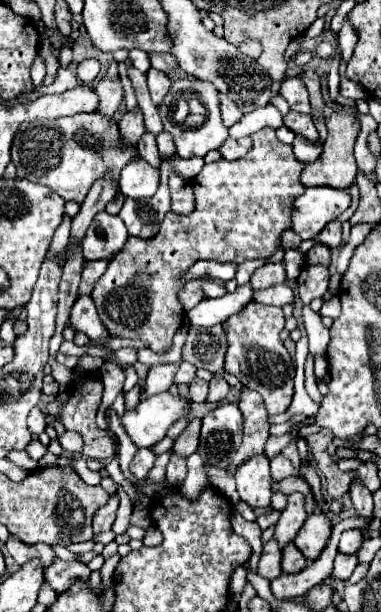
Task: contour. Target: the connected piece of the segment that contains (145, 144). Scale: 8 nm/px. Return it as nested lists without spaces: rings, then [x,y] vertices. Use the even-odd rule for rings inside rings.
[[[144,134],[138,142],[138,150],[140,150],[140,156],[150,164],[150,166],[156,166],[156,170],[160,170],[160,164],[162,164],[162,158],[158,154],[158,148],[156,148],[156,138],[154,134]]]

